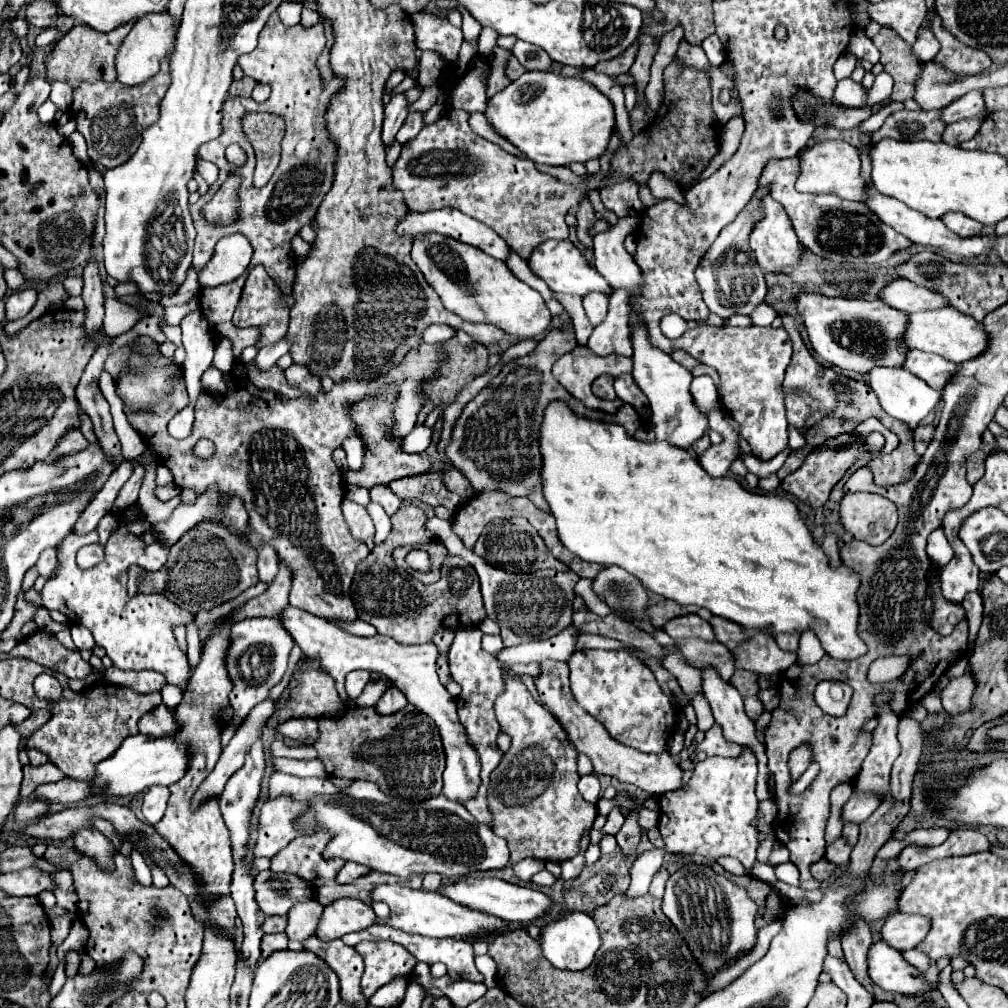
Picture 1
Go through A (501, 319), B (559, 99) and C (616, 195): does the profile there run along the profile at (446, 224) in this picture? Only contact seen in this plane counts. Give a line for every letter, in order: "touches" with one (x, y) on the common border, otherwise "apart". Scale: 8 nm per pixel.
A: touches (462, 242)
B: apart
C: apart

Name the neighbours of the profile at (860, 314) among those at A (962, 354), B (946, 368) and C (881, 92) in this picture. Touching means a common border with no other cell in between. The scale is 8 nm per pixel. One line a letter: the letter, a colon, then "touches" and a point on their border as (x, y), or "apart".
A: touches (904, 334)
B: touches (905, 358)
C: apart

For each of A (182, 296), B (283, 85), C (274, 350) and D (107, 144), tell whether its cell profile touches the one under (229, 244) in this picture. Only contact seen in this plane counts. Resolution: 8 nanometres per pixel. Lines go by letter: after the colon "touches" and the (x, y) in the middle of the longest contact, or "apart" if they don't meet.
A: touches (198, 280)
B: touches (212, 254)
C: apart
D: apart

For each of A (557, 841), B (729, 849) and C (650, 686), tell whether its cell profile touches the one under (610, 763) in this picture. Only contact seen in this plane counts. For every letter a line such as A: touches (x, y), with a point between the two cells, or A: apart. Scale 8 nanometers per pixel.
A: touches (561, 726)
B: touches (672, 791)
C: touches (602, 722)

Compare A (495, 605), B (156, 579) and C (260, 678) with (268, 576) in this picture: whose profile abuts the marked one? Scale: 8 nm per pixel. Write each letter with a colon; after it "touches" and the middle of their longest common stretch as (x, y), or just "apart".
A: apart
B: touches (256, 563)
C: apart

